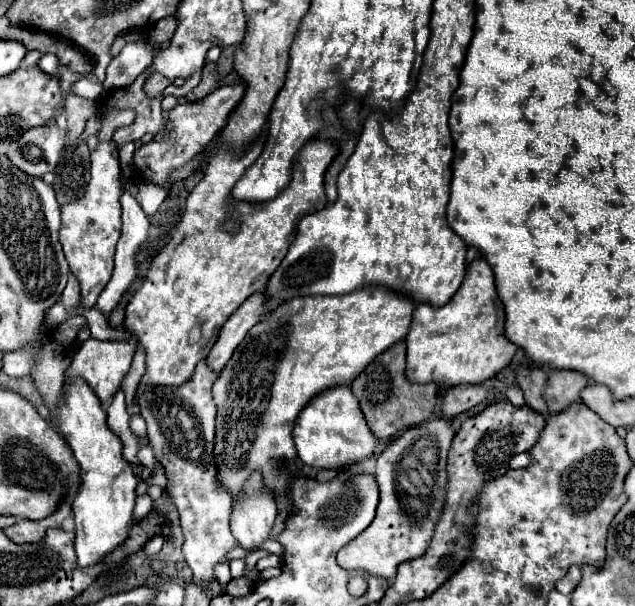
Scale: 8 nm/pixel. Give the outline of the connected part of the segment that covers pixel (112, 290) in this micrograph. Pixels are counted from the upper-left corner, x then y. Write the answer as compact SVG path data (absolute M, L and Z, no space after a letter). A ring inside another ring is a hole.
M124 190L122 194L122 236L118 240L118 246L116 246L116 266L114 266L114 274L110 278L110 282L106 284L106 288L102 290L98 302L96 302L96 308L100 312L106 314L106 318L110 316L110 312L120 304L120 298L122 294L130 288L130 284L136 280L136 274L138 274L138 262L136 262L136 254L142 246L142 242L148 238L148 216L144 214L144 210L140 208L140 204L136 202L136 198Z

